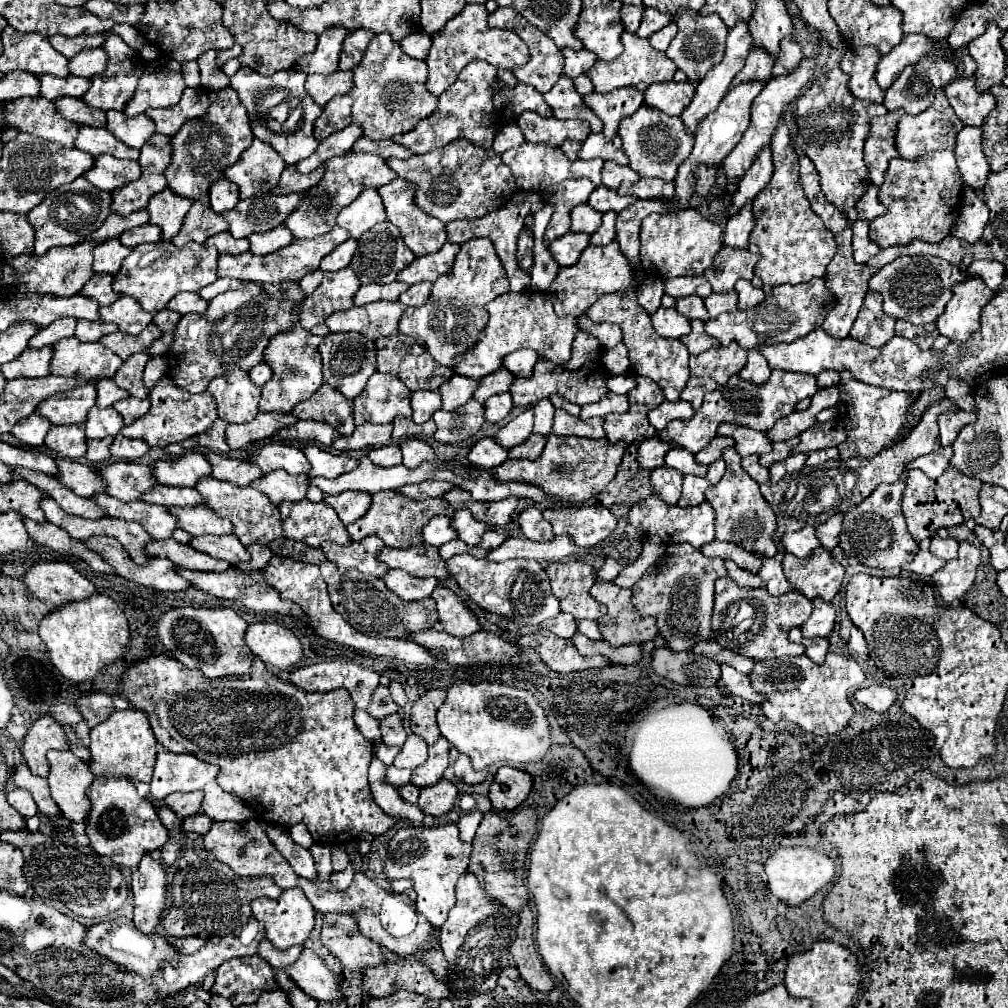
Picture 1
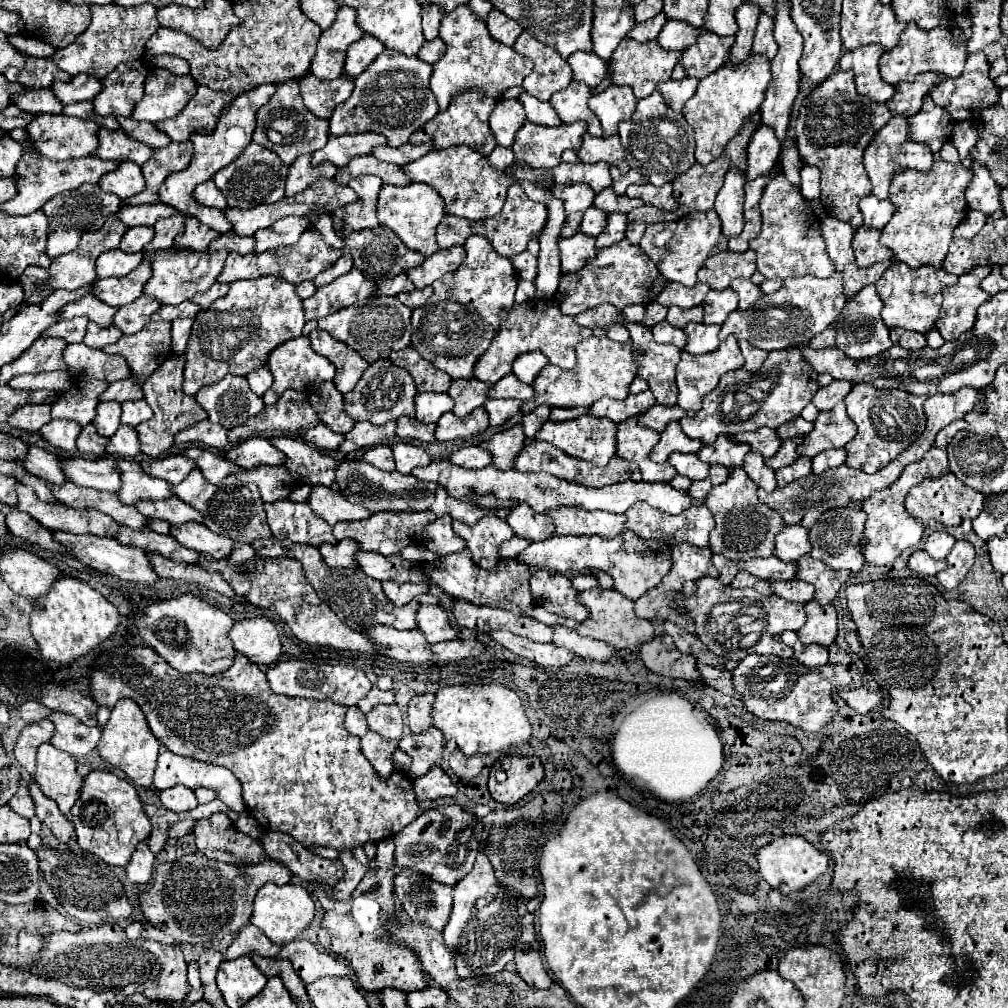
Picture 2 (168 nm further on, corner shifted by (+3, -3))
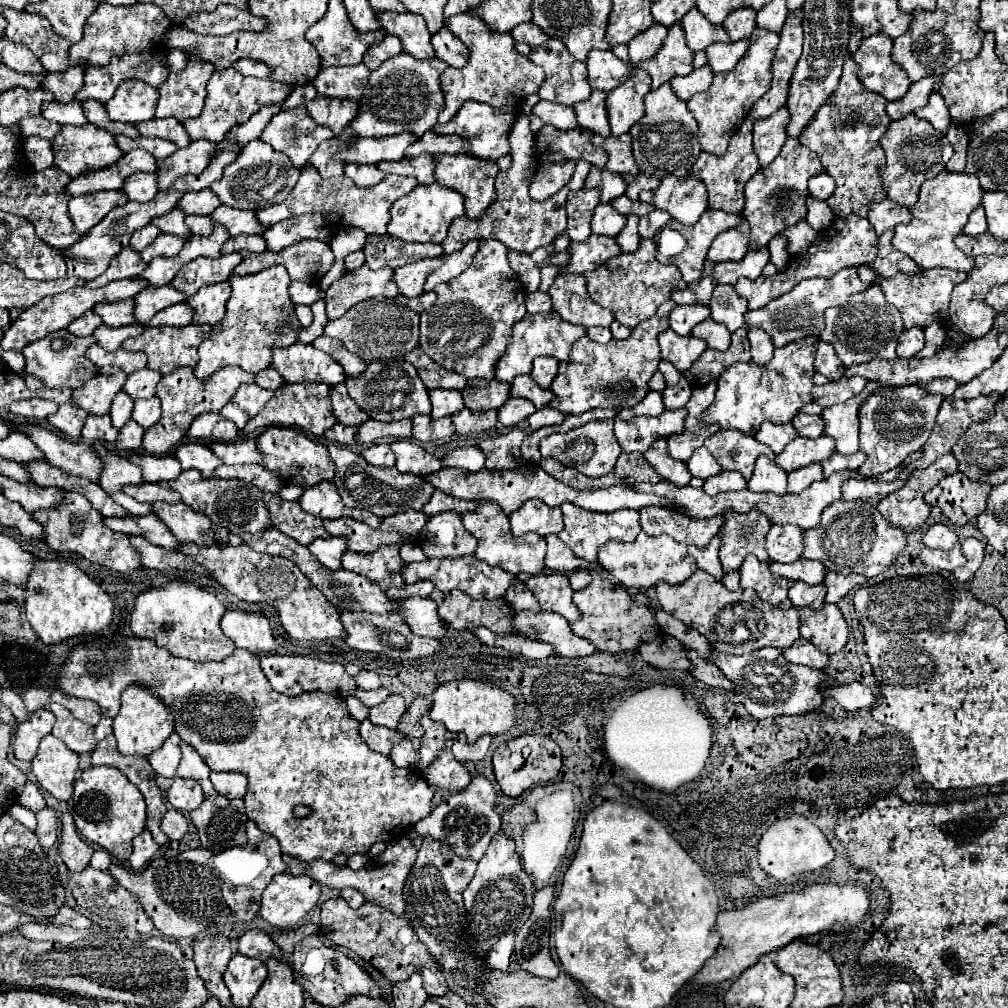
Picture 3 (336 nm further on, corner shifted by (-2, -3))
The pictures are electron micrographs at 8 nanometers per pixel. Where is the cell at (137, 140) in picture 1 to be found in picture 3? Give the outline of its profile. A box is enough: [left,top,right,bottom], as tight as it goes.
[136,118,192,148]

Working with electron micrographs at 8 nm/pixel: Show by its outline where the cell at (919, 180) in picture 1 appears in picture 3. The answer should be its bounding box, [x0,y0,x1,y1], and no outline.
[892,170,984,272]

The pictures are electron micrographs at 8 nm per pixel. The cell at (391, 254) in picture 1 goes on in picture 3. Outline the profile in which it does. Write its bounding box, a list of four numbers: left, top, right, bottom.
[364,236,444,268]

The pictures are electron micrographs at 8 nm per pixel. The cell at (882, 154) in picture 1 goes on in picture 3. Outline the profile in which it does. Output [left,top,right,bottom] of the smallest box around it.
[880,114,952,206]

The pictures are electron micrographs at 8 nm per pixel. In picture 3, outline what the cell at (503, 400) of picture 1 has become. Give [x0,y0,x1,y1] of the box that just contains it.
[498,398,536,426]

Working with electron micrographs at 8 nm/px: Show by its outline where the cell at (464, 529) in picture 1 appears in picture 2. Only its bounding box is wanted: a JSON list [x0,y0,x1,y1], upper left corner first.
[453,514,513,568]

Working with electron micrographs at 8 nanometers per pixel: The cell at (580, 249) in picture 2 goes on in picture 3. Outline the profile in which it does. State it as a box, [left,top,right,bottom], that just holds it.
[568,234,622,274]

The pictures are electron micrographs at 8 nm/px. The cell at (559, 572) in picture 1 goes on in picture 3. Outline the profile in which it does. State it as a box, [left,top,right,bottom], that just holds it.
[528,574,580,622]

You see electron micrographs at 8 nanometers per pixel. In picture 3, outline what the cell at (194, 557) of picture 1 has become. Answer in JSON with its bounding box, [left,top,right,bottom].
[104,512,178,550]

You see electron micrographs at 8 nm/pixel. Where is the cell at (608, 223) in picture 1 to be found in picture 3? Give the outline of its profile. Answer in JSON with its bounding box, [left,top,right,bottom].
[616,216,640,252]

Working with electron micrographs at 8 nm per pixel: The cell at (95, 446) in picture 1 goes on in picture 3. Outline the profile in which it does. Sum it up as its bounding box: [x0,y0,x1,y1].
[82,414,118,442]

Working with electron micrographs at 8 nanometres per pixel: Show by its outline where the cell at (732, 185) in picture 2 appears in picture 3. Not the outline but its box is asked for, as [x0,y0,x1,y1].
[708,224,748,264]

